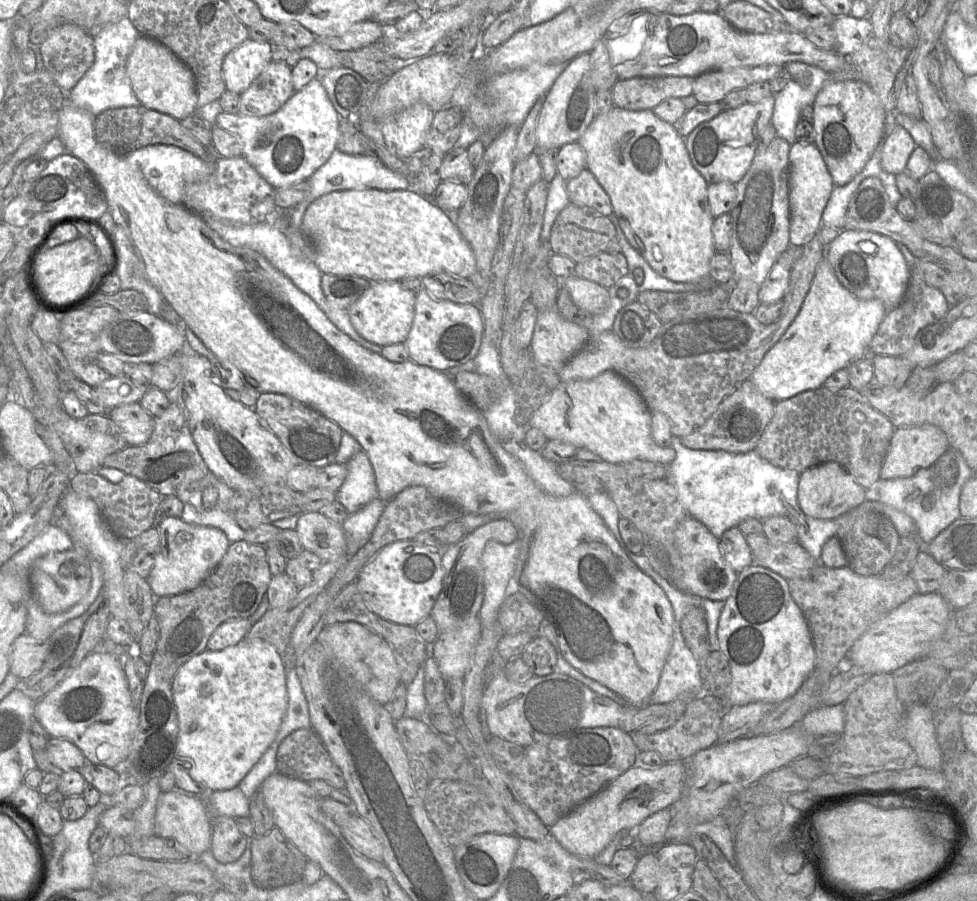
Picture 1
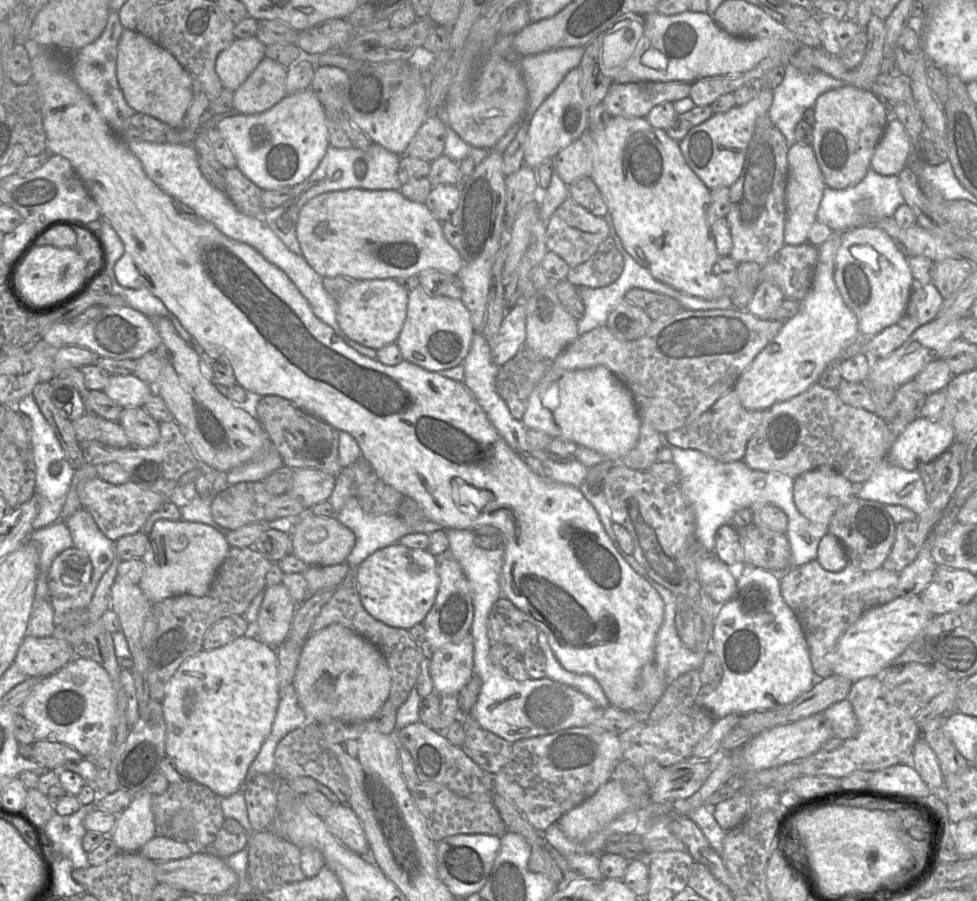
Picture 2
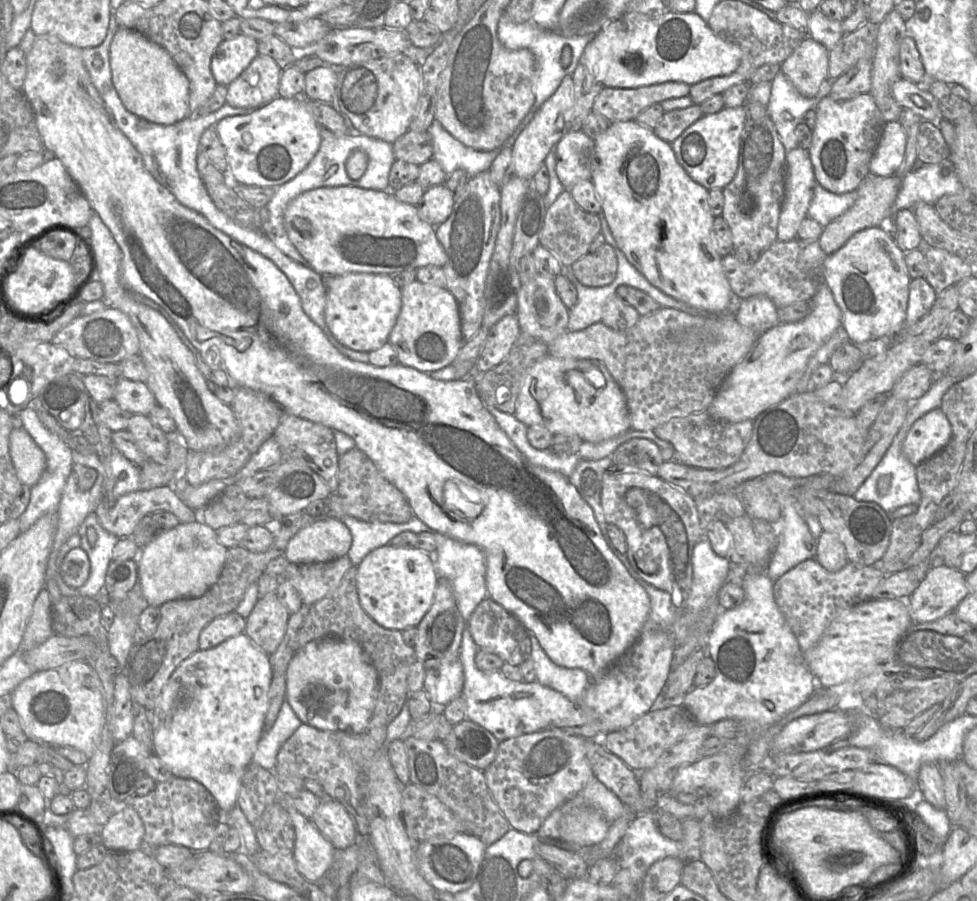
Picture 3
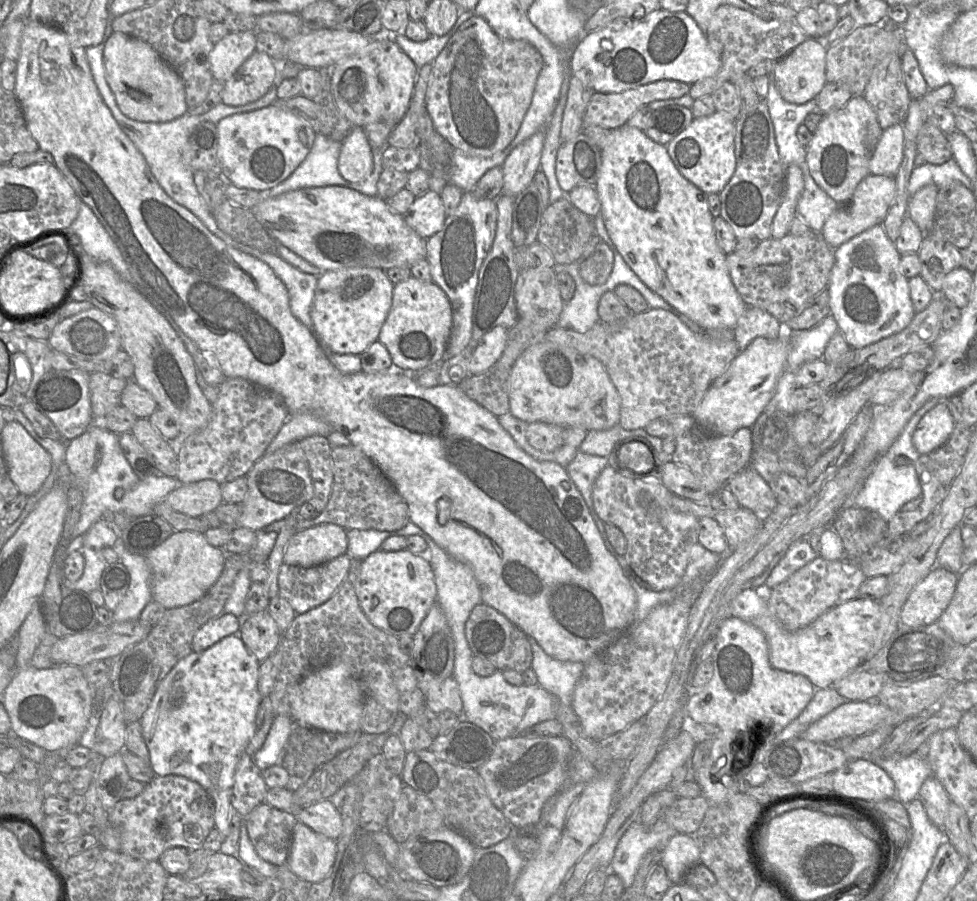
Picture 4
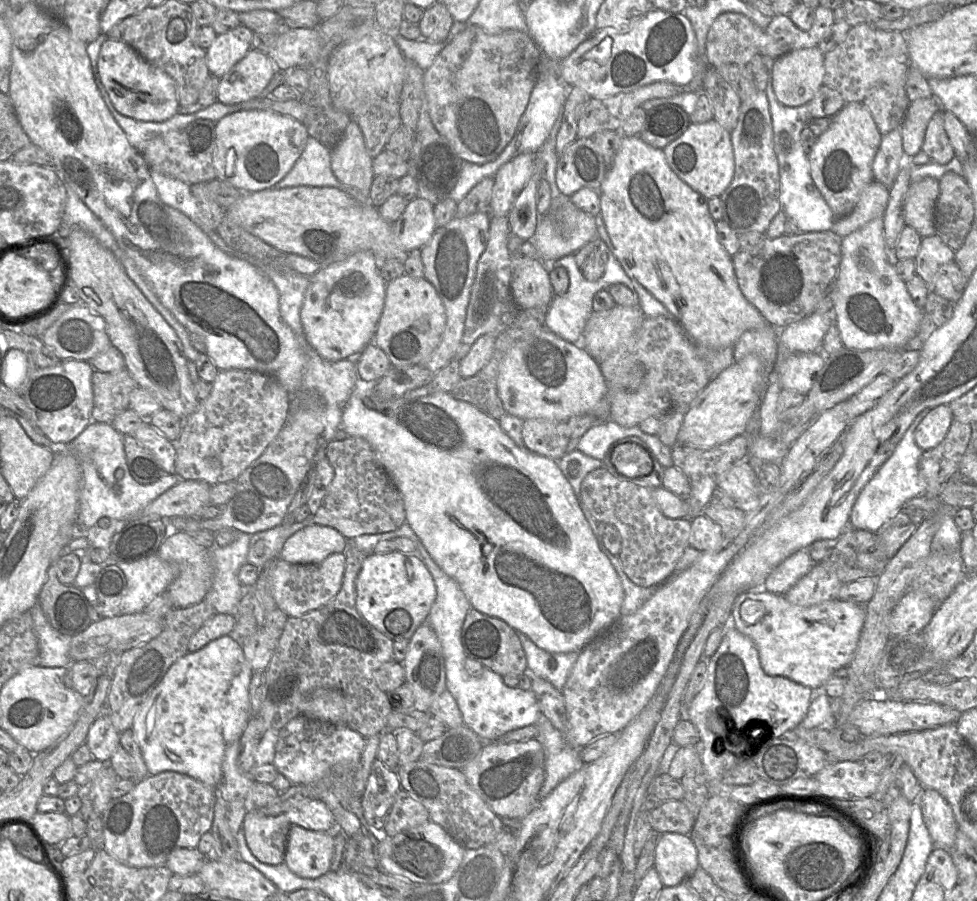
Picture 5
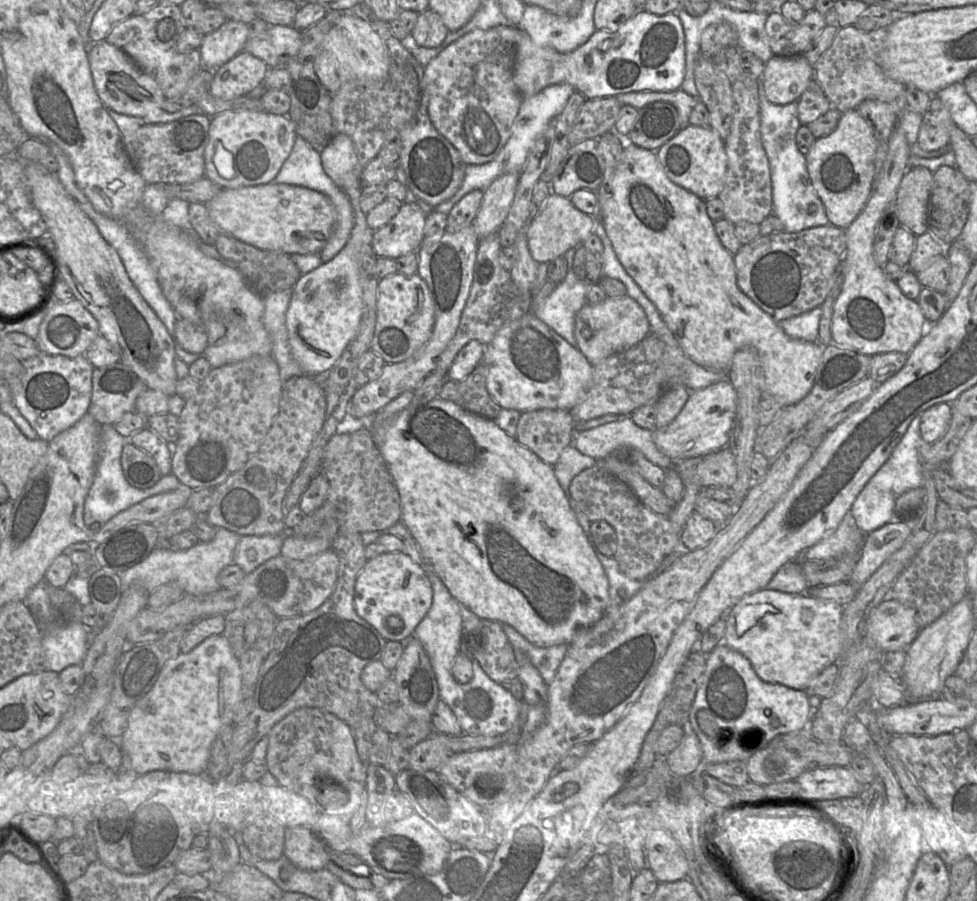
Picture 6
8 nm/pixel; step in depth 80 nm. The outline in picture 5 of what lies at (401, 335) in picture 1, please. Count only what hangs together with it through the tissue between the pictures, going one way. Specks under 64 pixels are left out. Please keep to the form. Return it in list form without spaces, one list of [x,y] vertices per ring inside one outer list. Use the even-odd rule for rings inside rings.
[[[359,251],[348,258],[324,265],[309,276],[300,311],[308,344],[324,359],[355,358],[373,342],[386,296],[386,281],[380,275],[380,261],[373,253]]]

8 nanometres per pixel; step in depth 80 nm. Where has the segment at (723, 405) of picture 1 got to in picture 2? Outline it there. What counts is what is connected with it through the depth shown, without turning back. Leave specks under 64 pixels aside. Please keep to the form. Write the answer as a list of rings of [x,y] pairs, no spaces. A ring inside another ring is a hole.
[[[731,389],[697,419],[667,432],[664,437],[679,448],[699,450],[719,462],[739,461],[743,459],[747,443],[761,423],[762,414],[763,411],[743,407],[735,390]]]

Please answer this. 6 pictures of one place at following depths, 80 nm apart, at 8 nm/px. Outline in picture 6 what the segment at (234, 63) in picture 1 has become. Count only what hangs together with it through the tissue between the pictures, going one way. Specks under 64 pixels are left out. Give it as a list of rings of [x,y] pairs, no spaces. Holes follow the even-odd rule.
[[[228,19],[217,30],[204,35],[199,51],[206,67],[218,68],[243,51],[249,38],[246,23]]]

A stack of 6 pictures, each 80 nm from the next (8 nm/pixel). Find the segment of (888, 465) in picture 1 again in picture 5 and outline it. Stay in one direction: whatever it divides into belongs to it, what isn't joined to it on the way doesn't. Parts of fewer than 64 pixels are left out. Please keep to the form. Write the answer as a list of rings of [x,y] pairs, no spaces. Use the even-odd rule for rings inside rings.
[[[949,404],[931,408],[915,430],[916,444],[924,452],[936,447],[945,438],[953,419]]]

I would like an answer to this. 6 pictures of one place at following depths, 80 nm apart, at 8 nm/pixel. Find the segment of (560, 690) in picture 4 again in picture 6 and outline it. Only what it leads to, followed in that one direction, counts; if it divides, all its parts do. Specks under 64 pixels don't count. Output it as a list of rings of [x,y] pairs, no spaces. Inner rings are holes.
[[[502,624],[514,650],[521,650],[529,661],[539,670],[544,681],[549,684],[554,679],[557,670],[568,650],[568,644],[558,644],[551,647],[538,647],[527,640],[521,633],[508,624]]]

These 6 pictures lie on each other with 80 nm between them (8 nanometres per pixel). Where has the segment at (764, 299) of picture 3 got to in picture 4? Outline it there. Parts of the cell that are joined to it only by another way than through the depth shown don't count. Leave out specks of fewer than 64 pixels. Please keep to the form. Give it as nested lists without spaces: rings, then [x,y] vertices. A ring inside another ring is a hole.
[[[747,306],[733,328],[734,339],[741,351],[757,337],[770,340],[784,334],[782,323],[767,311],[753,306]]]

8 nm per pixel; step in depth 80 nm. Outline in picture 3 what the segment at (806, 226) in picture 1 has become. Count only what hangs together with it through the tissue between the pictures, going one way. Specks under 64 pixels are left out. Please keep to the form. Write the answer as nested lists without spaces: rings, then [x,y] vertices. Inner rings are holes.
[[[796,147],[786,154],[785,193],[782,201],[777,240],[797,238],[802,221],[808,217],[816,178],[809,151]]]

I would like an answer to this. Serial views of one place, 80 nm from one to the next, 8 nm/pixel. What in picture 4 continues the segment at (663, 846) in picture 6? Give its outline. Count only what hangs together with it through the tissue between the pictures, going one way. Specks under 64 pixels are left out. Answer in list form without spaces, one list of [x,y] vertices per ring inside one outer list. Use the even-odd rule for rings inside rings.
[[[676,833],[660,854],[659,863],[672,884],[683,881],[687,870],[699,862],[700,852],[693,835]]]

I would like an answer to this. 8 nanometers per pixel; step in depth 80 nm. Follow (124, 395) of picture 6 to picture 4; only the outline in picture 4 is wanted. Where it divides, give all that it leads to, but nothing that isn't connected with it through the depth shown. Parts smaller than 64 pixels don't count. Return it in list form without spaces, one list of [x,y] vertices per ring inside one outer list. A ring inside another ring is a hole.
[[[103,371],[93,372],[89,377],[92,415],[96,421],[101,421],[116,406],[121,405],[121,395],[129,380]]]

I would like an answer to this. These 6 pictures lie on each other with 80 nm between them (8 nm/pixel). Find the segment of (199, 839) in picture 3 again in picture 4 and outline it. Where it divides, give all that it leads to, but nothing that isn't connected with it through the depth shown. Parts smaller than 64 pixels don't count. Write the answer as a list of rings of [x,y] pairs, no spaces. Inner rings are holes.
[[[157,776],[145,784],[143,792],[135,798],[121,799],[108,813],[111,826],[118,829],[121,840],[120,851],[135,858],[158,861],[164,851],[173,847],[184,847],[192,851],[203,848],[205,839],[215,827],[214,802],[207,791],[197,782],[183,776]]]

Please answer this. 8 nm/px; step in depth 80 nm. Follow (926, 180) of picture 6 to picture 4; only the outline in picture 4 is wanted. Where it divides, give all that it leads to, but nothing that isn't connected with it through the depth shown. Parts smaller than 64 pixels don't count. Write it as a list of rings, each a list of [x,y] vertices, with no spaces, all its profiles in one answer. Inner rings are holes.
[[[929,184],[919,189],[909,199],[907,216],[924,233],[929,233],[934,228],[938,192],[939,188],[937,186]]]

